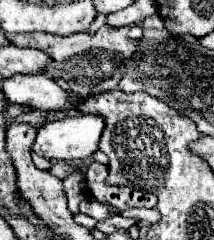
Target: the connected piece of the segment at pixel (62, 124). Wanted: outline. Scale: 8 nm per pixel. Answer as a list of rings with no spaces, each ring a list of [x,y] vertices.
[[[75,115],[49,121],[37,131],[33,151],[45,159],[85,159],[97,151],[105,119],[101,115]]]

